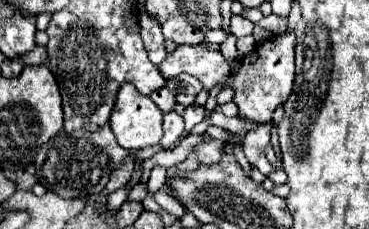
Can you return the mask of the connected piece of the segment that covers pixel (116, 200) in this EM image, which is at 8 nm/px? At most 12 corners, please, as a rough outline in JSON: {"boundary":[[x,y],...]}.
{"boundary":[[130,187],[118,189],[108,195],[108,207],[118,211],[128,199]]}

